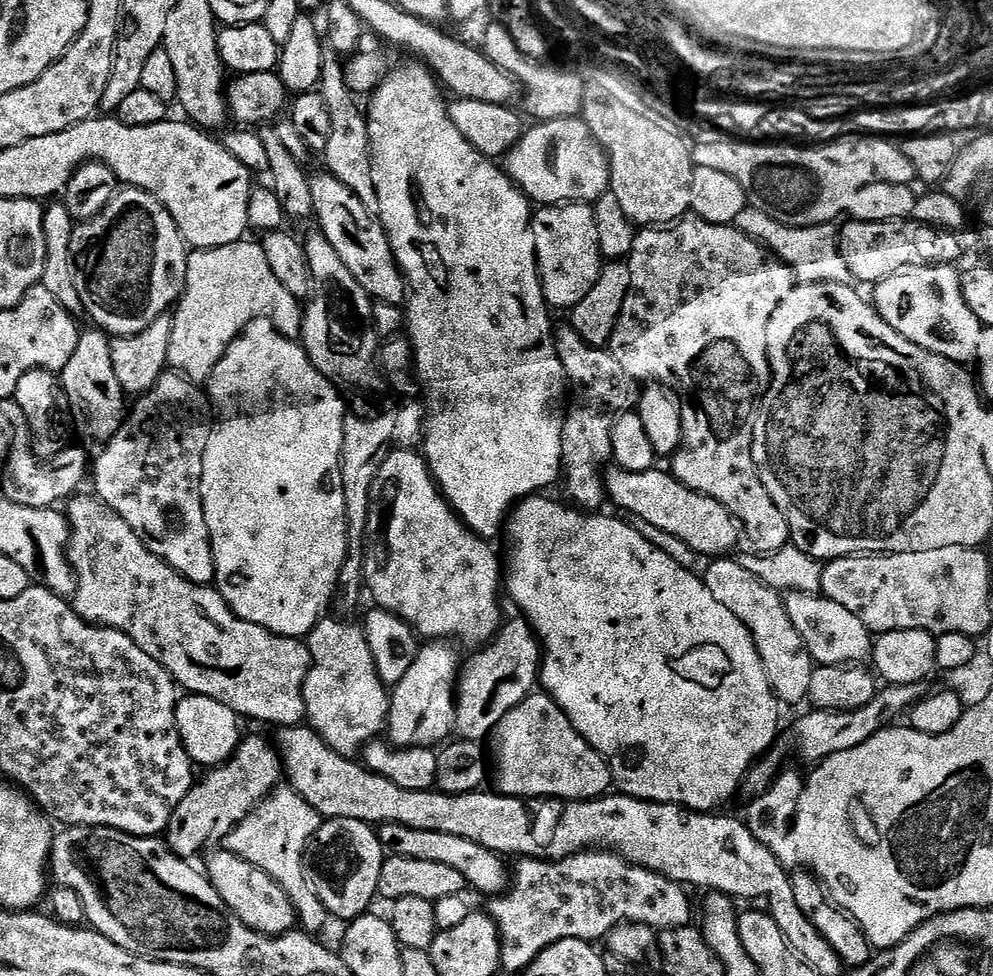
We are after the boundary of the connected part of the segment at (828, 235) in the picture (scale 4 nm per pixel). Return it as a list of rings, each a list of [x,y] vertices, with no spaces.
[[[748,206],[735,221],[741,232],[760,241],[768,250],[779,256],[795,272],[797,279],[806,284],[838,283],[840,286],[856,288],[858,282],[846,266],[846,258],[840,252],[838,228],[835,223],[814,224],[811,228],[795,228],[775,220],[763,207]]]

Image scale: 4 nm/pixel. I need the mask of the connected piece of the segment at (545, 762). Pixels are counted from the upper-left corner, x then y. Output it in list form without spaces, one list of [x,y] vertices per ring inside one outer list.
[[[543,691],[527,696],[498,722],[495,740],[496,780],[505,796],[555,798],[560,802],[594,800],[605,795],[613,783],[607,760],[576,734],[570,718]]]

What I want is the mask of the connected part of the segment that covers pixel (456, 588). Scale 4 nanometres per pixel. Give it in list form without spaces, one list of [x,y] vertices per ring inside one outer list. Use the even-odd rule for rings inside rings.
[[[389,451],[388,456],[382,462],[381,469],[378,470],[376,481],[373,482],[372,504],[369,507],[369,526],[364,553],[364,579],[367,591],[372,591],[372,596],[376,599],[375,607],[377,609],[394,614],[400,620],[412,627],[421,637],[429,641],[441,640],[447,641],[449,638],[455,638],[457,641],[465,640],[472,646],[483,646],[495,637],[496,633],[502,627],[500,620],[500,592],[502,596],[502,560],[496,557],[496,552],[491,548],[489,541],[483,536],[478,536],[471,532],[464,524],[463,520],[456,515],[445,500],[439,488],[436,487],[436,479],[433,478],[431,470],[428,468],[428,461],[424,459],[419,451],[416,452],[395,452]]]

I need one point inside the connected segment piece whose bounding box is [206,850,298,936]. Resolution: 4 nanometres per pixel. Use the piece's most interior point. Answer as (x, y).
(263, 905)

